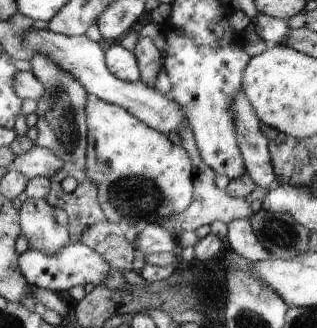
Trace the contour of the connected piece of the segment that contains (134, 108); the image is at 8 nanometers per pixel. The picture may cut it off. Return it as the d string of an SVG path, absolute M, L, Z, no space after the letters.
M33 28L20 33L20 39L22 39L22 47L28 51L30 49L42 51L52 61L56 61L60 65L60 69L64 67L72 77L76 77L84 85L84 89L89 95L94 95L117 107L126 108L132 116L142 123L146 123L148 127L154 128L155 131L160 131L164 135L169 135L172 131L178 134L182 131L180 127L184 127L184 123L188 123L187 113L174 99L160 93L154 87L144 85L142 81L130 82L120 80L118 76L115 76L108 68L105 51L99 42L95 43L86 36L66 36L46 31L46 29Z

